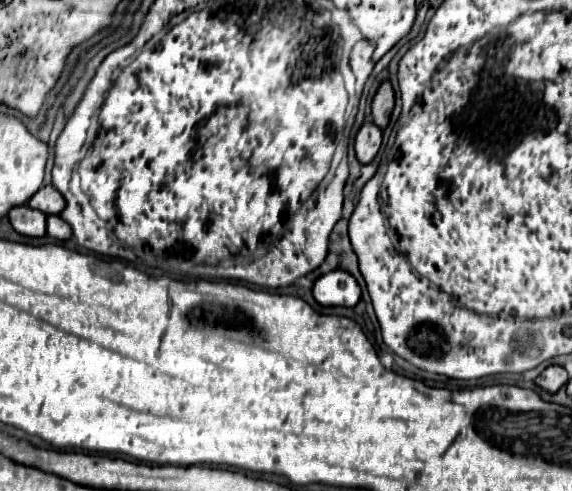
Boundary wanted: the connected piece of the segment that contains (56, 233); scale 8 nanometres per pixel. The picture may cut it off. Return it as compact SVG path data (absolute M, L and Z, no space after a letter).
M47 216L47 234L57 240L65 240L71 238L71 228L59 216Z

